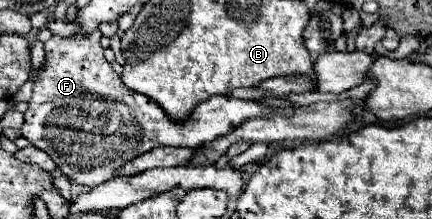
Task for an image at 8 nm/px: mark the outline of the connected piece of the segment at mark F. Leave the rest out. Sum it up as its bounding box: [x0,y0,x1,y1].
[22,30,272,188]

